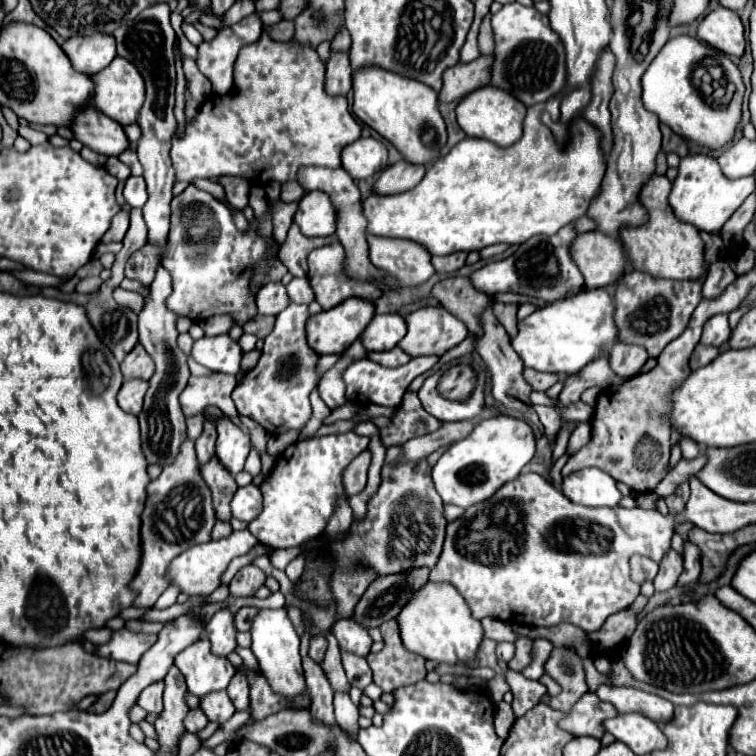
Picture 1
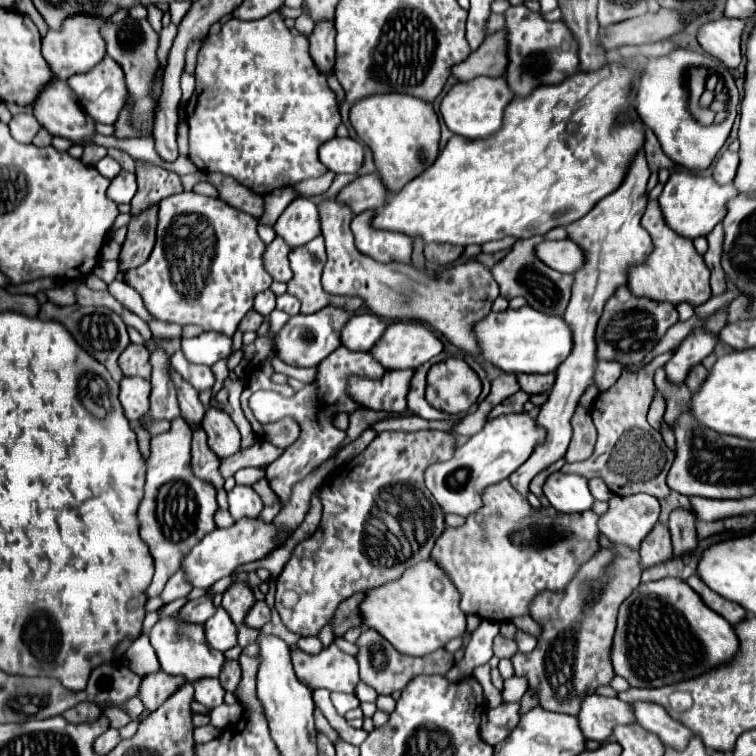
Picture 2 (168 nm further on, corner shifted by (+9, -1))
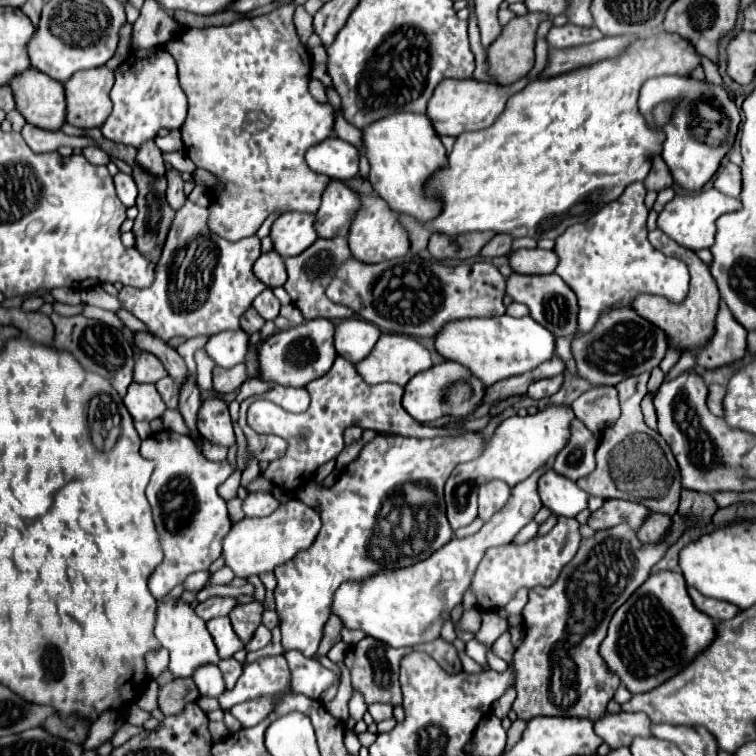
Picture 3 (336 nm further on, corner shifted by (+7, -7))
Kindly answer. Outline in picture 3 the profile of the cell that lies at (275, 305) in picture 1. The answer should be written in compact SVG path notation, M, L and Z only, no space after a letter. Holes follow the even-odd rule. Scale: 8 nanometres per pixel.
M266 288L260 296L256 296L256 300L254 300L252 306L254 306L254 308L258 310L258 314L260 314L262 318L266 318L266 320L274 320L274 318L280 314L280 302L278 302L278 298L272 294L270 288Z

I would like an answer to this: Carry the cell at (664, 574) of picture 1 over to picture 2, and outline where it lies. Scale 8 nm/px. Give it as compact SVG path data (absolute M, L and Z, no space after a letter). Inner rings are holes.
M658 522L654 526L654 530L640 544L640 568L648 570L648 568L668 562L668 560L672 560L670 532L662 522Z

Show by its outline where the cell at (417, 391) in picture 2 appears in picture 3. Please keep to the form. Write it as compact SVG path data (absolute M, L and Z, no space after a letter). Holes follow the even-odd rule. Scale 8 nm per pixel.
M440 362L420 374L416 374L406 386L404 386L404 396L402 396L402 406L404 410L418 422L434 422L434 420L440 420L442 416L448 416L448 414L456 414L458 408L452 406L448 402L448 392L450 388L456 384L456 382L468 382L470 388L472 388L472 404L476 404L476 400L480 400L482 392L486 390L484 384L474 378L464 366L456 364L456 362Z

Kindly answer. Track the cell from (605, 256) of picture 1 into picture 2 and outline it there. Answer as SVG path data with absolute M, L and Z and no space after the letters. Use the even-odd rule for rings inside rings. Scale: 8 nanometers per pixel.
M570 238L546 240L536 246L536 254L540 256L540 260L544 260L544 264L562 274L574 274L586 262L584 250Z

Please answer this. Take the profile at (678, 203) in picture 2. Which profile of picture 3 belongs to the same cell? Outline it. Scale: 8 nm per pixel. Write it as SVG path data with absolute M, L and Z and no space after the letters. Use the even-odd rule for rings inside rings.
M706 188L706 190L700 190L700 192L690 194L690 196L674 196L674 200L668 202L666 208L660 212L660 216L658 216L658 228L666 236L670 236L672 240L676 240L678 244L684 244L686 248L692 248L692 250L710 248L714 244L714 234L716 234L714 222L722 214L736 212L740 208L742 206L740 206L738 198L724 196L716 188Z

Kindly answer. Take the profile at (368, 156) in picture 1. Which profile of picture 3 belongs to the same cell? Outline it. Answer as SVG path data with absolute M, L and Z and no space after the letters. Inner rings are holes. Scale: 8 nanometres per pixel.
M330 136L306 152L306 164L310 170L326 174L328 178L350 180L358 174L358 150L352 144Z

